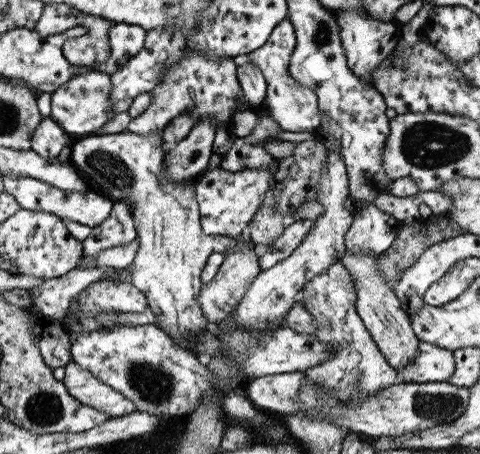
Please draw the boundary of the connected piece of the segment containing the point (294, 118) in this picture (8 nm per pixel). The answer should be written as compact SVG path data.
M283 18L279 25L273 27L265 43L246 54L247 59L253 62L265 78L266 98L264 112L283 131L315 133L320 125L320 113L317 107L317 98L308 87L299 85L287 73L289 58L294 48L295 33L291 22Z

